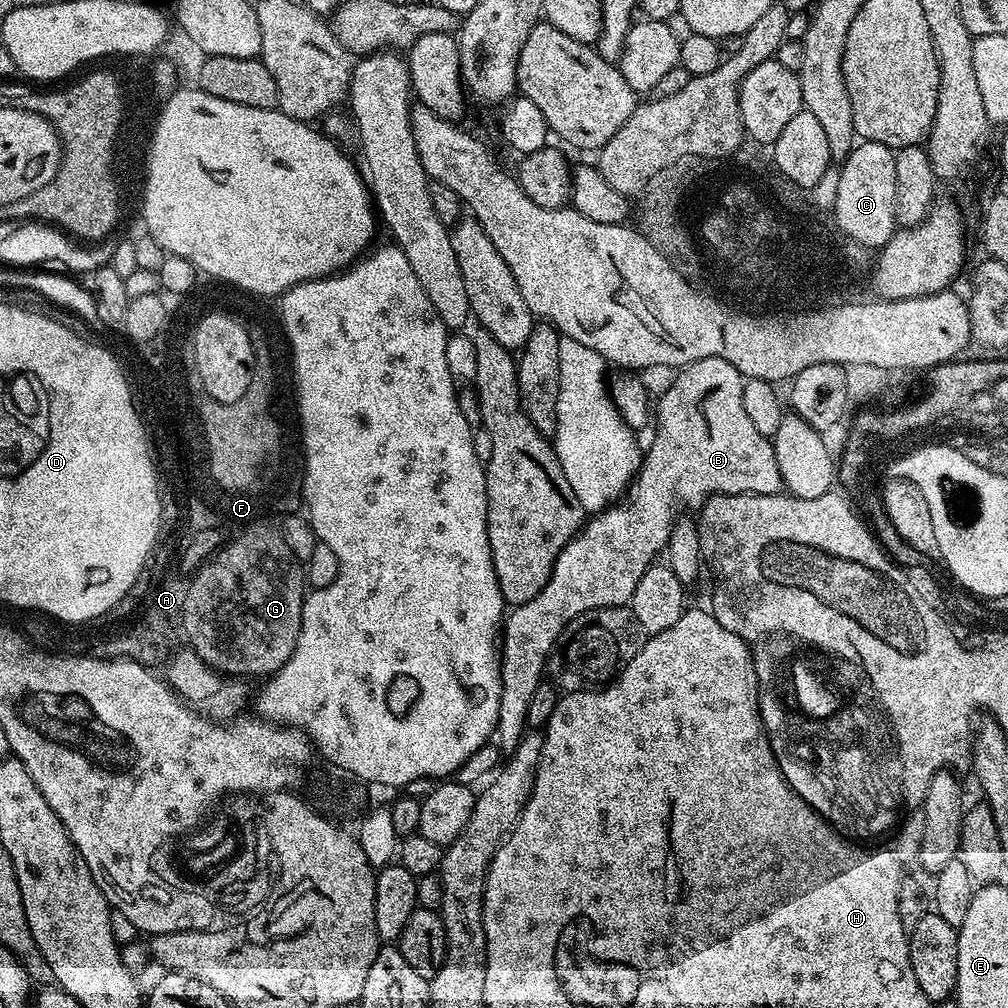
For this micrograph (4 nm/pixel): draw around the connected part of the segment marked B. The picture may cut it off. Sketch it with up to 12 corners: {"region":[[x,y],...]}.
{"region":[[722,358],[675,373],[619,502],[505,615],[494,733],[513,752],[571,619],[622,607],[676,504],[774,496]]}

